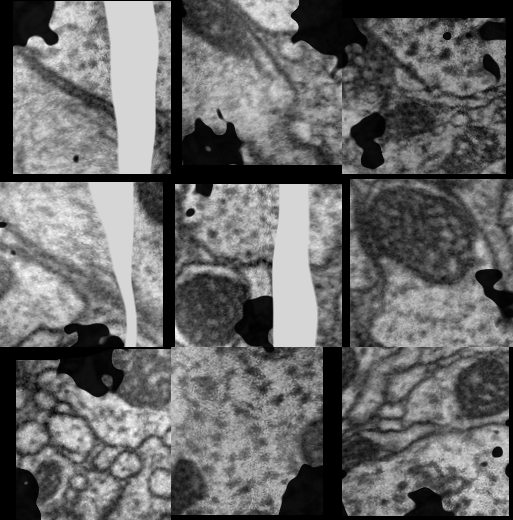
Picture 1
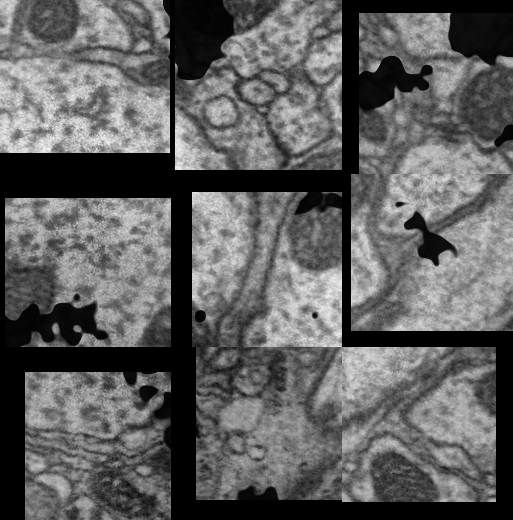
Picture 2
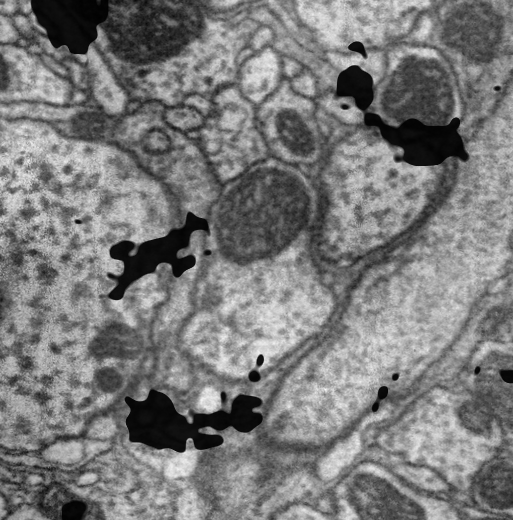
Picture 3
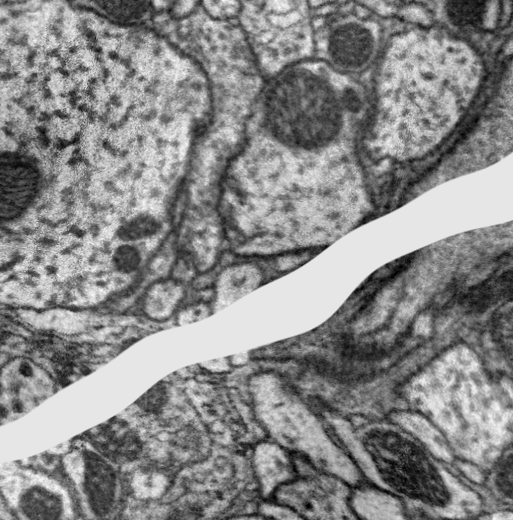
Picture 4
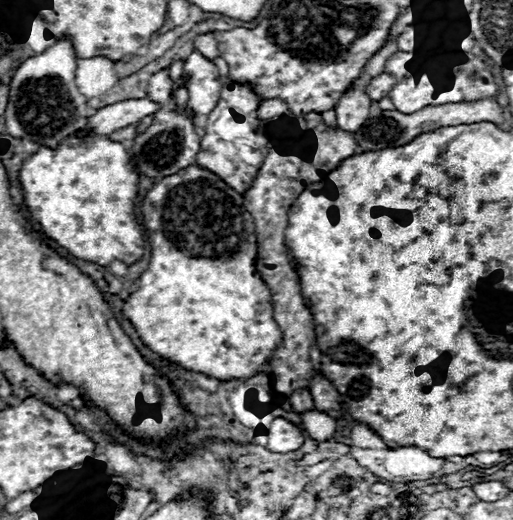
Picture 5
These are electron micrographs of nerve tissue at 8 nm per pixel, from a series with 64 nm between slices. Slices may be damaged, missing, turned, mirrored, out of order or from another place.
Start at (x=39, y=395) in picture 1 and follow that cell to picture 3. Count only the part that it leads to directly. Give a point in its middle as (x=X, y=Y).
(x=263, y=36)

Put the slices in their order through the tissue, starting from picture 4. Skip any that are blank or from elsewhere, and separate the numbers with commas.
4, 5, 3, 2, 1

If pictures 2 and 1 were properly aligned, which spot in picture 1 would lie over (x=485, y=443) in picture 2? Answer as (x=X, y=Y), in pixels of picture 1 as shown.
(x=12, y=325)

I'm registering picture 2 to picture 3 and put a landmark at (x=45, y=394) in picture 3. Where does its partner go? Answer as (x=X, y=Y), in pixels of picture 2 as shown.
(x=112, y=381)

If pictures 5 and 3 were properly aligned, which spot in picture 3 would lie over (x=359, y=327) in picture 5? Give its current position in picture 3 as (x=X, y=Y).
(x=107, y=319)

